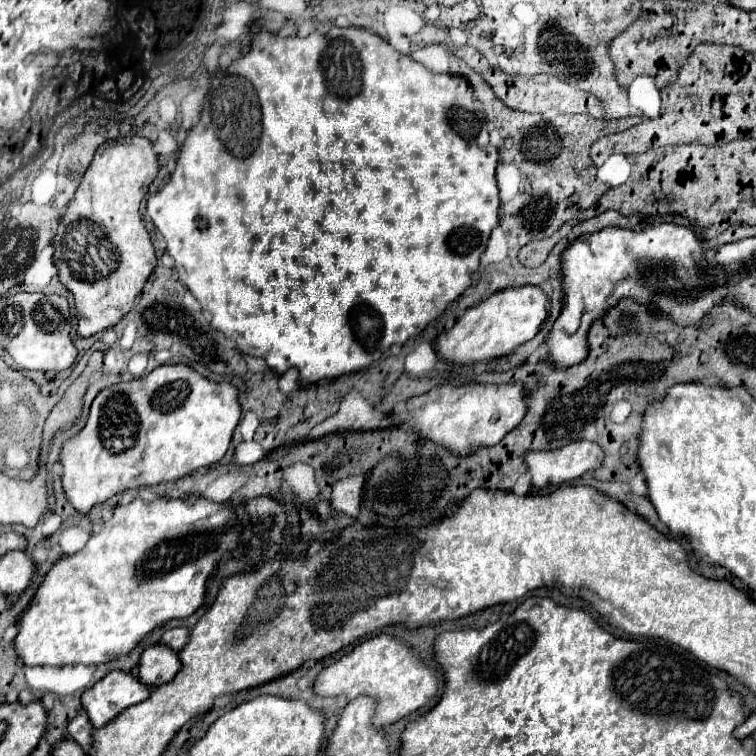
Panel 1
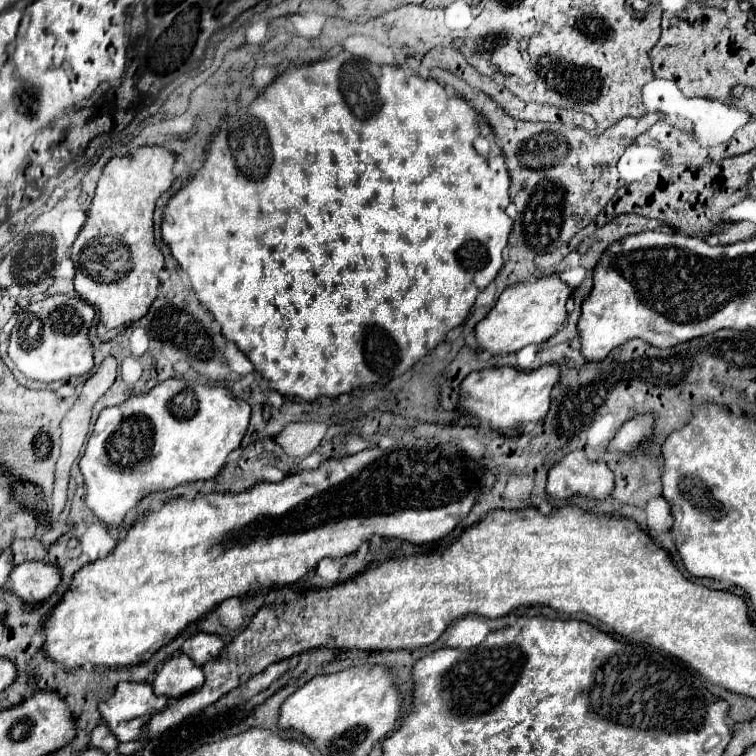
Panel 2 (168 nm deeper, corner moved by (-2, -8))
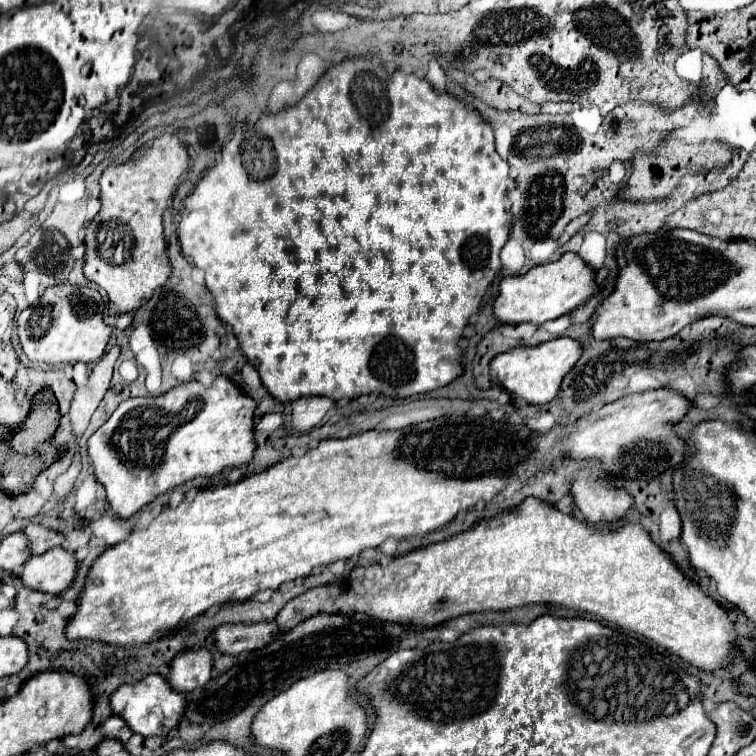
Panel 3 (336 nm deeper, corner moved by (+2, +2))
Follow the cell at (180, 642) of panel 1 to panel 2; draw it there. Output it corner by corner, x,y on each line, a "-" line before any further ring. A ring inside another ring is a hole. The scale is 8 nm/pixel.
195,633
181,645
181,653
185,653
195,665
203,665
205,661
213,659
221,649
225,641
219,635
209,633

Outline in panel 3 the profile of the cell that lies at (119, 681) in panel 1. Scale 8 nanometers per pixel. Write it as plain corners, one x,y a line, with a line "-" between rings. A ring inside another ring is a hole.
147,675
139,683
121,685
111,697
113,713
123,717
127,725
133,729
133,733
139,733
143,737
167,737
169,731
175,729
185,719
183,717
185,707
187,697
173,691
163,675

